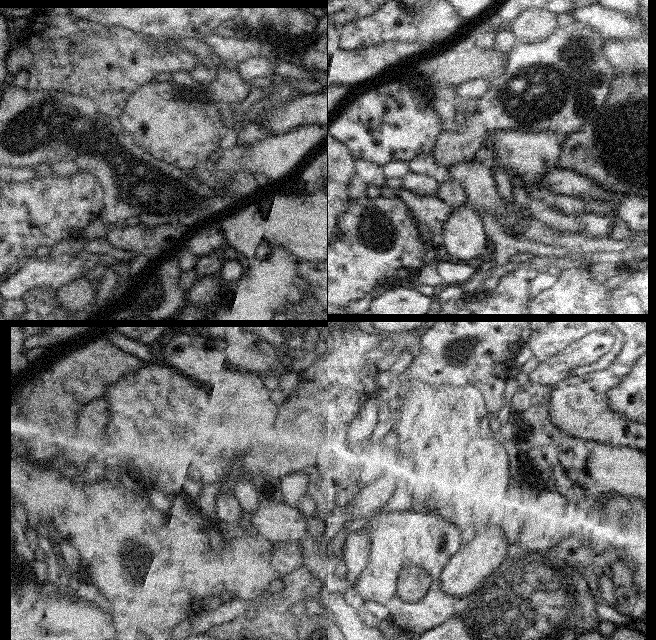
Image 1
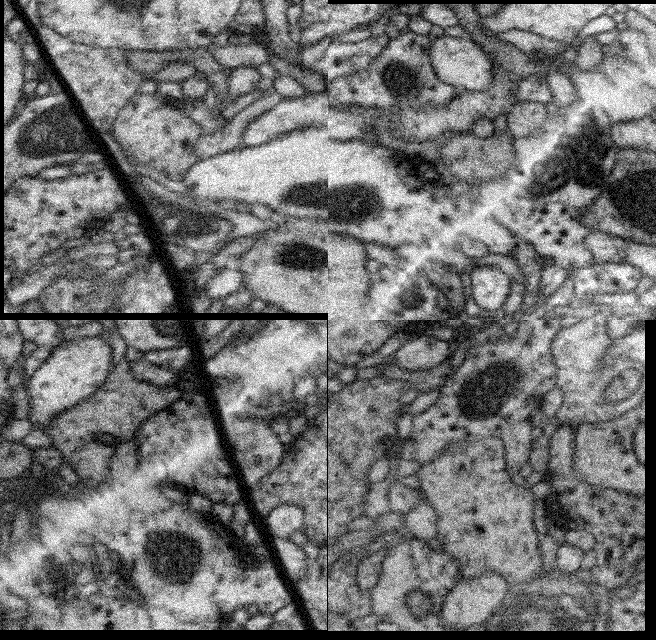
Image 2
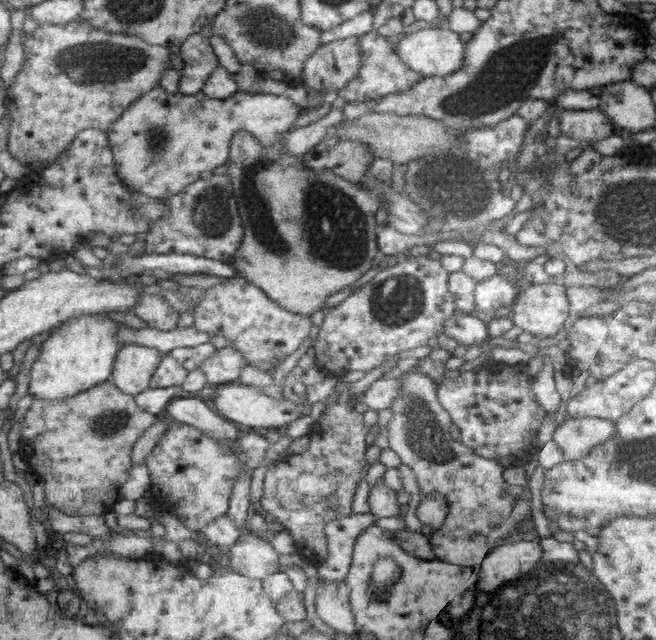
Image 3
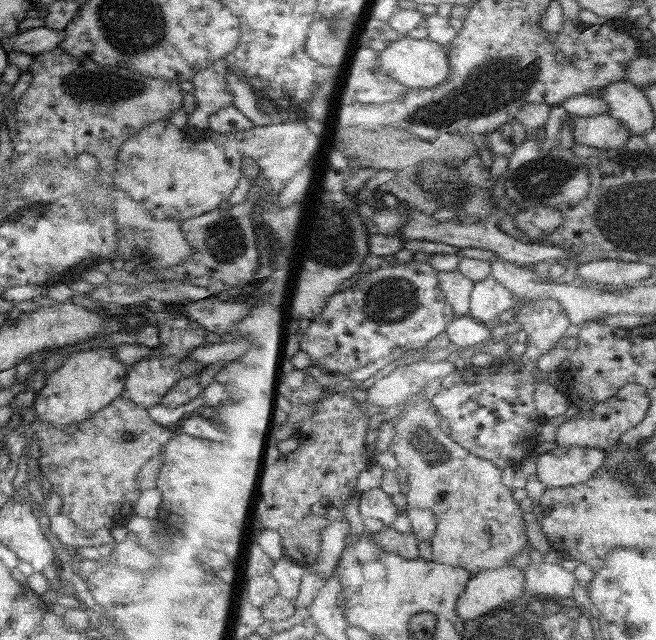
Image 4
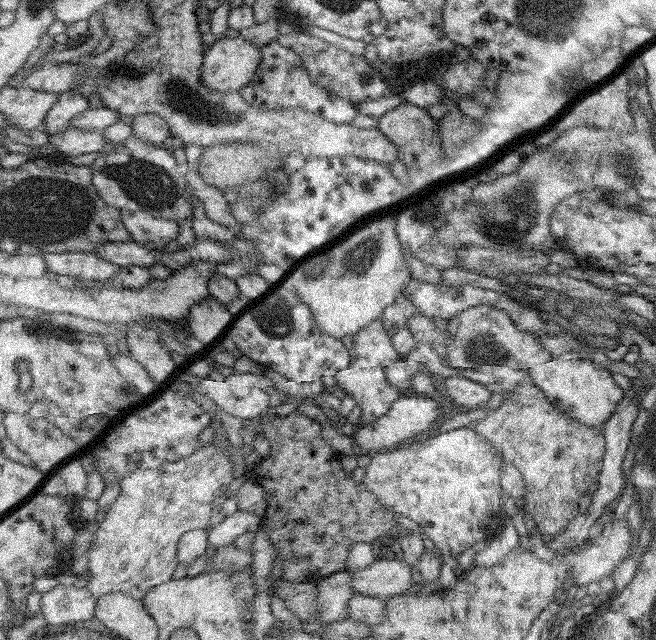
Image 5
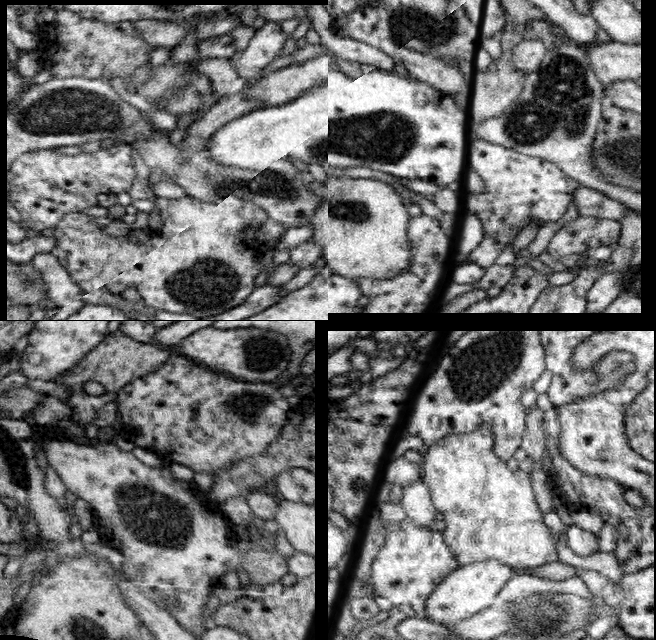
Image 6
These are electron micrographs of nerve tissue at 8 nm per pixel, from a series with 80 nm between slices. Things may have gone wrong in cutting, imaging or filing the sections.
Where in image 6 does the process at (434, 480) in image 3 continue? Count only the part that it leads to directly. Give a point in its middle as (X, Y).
(492, 514)

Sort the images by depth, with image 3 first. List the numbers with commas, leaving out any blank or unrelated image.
3, 4, 5, 1, 2, 6

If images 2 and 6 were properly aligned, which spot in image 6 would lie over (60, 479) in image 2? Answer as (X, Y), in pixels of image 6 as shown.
(50, 424)

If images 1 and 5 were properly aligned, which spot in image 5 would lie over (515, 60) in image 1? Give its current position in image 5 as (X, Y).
(167, 161)

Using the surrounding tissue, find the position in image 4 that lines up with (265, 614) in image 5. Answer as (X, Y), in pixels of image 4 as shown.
(341, 598)

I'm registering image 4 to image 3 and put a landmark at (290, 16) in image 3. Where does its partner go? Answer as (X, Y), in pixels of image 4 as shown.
(300, 47)

